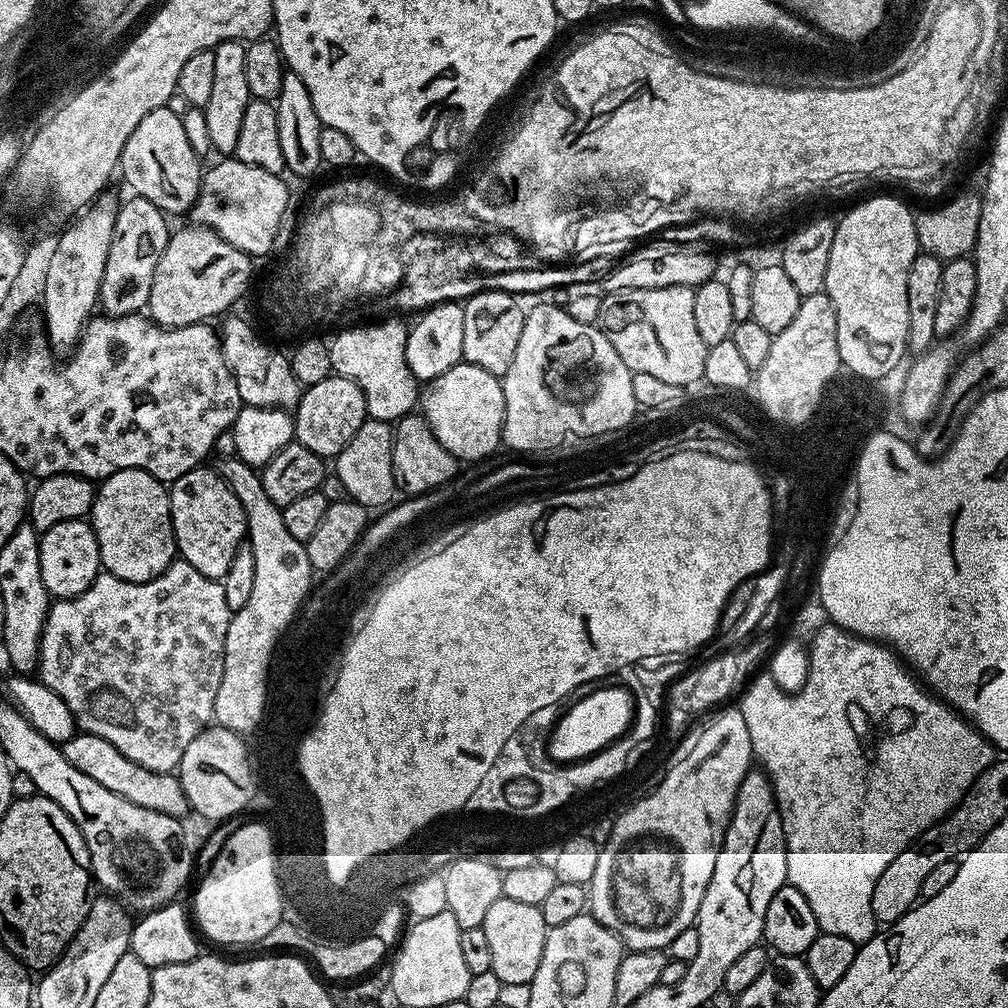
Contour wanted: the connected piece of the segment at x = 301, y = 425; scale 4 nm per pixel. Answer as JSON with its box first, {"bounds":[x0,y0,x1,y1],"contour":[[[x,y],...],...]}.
{"bounds":[294,376,369,458],"contour":[[[328,376],[322,382],[314,382],[303,389],[299,404],[294,409],[296,422],[295,443],[314,450],[322,458],[335,458],[346,442],[358,434],[358,426],[369,419],[366,410],[366,394],[349,376]]]}

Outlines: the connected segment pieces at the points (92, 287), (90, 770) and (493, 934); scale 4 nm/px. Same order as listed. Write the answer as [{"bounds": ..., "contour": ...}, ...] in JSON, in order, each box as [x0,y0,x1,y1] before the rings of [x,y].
[{"bounds":[42,194,120,353],"contour":[[[109,194],[96,197],[91,206],[64,233],[56,236],[57,246],[47,272],[42,297],[44,322],[48,326],[46,339],[53,353],[71,353],[100,303],[102,274],[106,274],[106,258],[110,258],[110,242],[114,238],[114,222],[120,209],[118,200]]]},{"bounds":[62,732,189,818],"contour":[[[89,732],[71,736],[62,747],[66,762],[70,762],[74,770],[82,770],[82,774],[87,774],[89,778],[94,778],[94,782],[106,786],[106,790],[114,790],[114,794],[126,798],[126,802],[134,802],[134,806],[146,806],[146,810],[158,810],[158,814],[170,814],[177,818],[189,815],[188,799],[180,785],[179,775],[146,770],[146,766],[130,762],[130,758],[122,754],[118,746],[106,742],[106,738]]]},{"bounds":[482,896,549,984],"contour":[[[501,896],[498,902],[494,902],[494,906],[490,906],[482,927],[486,930],[486,938],[494,957],[492,972],[498,974],[503,984],[531,984],[534,974],[538,974],[538,962],[542,962],[542,950],[546,946],[546,934],[549,929],[546,918],[542,918],[540,905],[514,902],[514,898]]]}]

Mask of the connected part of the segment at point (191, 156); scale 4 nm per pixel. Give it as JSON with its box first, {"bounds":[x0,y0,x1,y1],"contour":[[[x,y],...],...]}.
{"bounds":[119,106,202,213],"contour":[[[165,106],[158,110],[150,110],[134,134],[126,142],[120,155],[119,175],[124,175],[126,183],[132,187],[131,191],[137,196],[154,202],[164,213],[191,213],[196,206],[196,199],[200,197],[200,181],[202,167],[196,157],[196,148],[188,137],[188,128],[184,120],[172,109]]]}

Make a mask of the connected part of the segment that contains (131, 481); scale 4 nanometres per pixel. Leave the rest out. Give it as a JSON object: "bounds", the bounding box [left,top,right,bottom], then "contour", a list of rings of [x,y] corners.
{"bounds":[90,470,177,582],"contour":[[[118,470],[96,489],[90,523],[96,532],[103,571],[126,582],[150,582],[177,559],[176,535],[172,529],[169,489],[149,472]]]}

